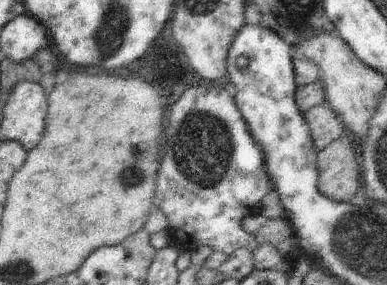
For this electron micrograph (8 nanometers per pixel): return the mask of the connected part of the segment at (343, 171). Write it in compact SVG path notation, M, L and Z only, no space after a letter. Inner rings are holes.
M344 132L324 150L317 151L318 190L330 200L348 202L361 187L362 171L356 163L355 141Z

